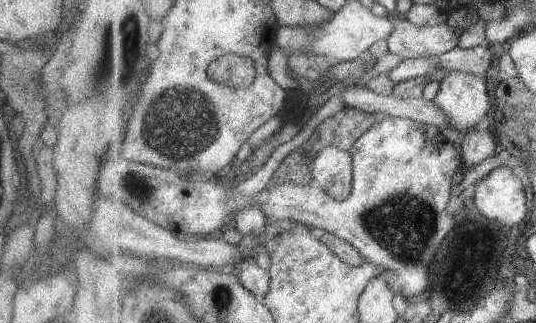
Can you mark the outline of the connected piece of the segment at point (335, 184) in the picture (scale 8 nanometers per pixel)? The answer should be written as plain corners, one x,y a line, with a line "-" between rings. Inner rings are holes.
330,145
314,161
313,177
324,191
344,201
355,190
355,157
347,149

